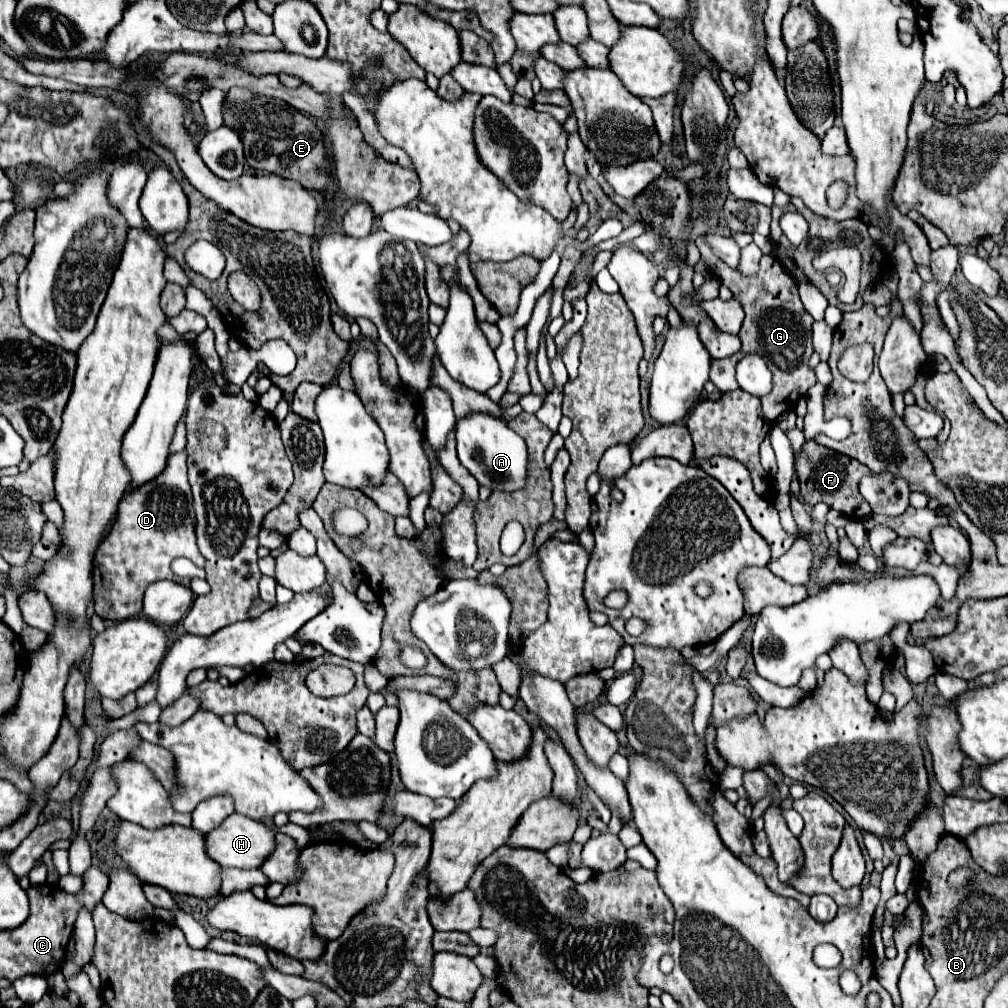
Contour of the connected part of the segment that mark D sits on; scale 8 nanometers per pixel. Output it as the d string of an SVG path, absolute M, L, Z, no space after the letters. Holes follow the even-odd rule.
M185 451L171 455L165 471L155 481L149 481L147 485L125 493L125 497L119 503L115 525L95 553L93 561L95 613L111 621L121 621L139 615L147 585L159 579L173 579L189 587L191 579L173 575L171 561L177 557L187 557L197 567L205 565L205 559L195 543L195 517L191 503L193 497L187 481ZM97 573L101 575L99 589L97 589Z

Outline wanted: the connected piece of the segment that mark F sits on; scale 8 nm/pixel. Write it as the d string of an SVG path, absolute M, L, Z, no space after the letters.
M807 441L795 461L795 471L801 481L801 497L811 507L817 505L819 501L823 501L831 509L837 509L845 517L855 519L855 521L859 521L861 517L867 517L871 513L869 503L859 493L859 479L863 475L873 475L873 473L869 469L865 469L865 465L861 465L859 461L855 461L847 455L835 453L827 447L821 447L815 441Z

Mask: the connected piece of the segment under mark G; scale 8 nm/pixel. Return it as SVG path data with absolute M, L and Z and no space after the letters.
M697 237L697 247L701 255L707 259L705 265L711 271L711 275L719 277L719 281L733 291L733 297L745 309L745 321L739 331L739 337L743 339L741 351L729 359L711 359L709 379L717 385L717 389L721 389L721 369L733 369L733 363L745 357L745 353L761 353L761 357L765 357L769 371L773 373L773 389L761 399L763 413L769 421L775 421L781 413L789 411L795 405L795 401L807 393L811 385L815 385L815 373L809 369L809 357L813 353L813 317L803 309L803 303L797 293L797 281L793 281L793 277L787 275L787 271L781 267L775 255L763 255L761 271L757 277L743 277L737 269L731 269L719 257L715 257L703 237Z

